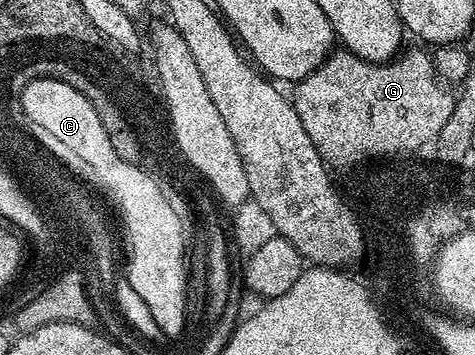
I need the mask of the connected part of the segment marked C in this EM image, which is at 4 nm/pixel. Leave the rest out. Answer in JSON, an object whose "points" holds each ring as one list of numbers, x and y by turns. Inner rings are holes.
{"points":[[32,81,22,90,21,110,24,112,24,118,32,136,48,152,52,151,56,155,53,157,64,168,76,168,76,172,84,172,88,180,95,180,95,185,108,188,108,193,116,196,116,204,124,208,124,216,119,223,124,228,125,238,128,239,127,287,141,298,142,307,149,311,149,321,161,330,165,338,183,337,185,335,184,320,189,319,188,265,186,251,184,252,186,238,180,233,176,208,170,206,162,190,157,190,156,183,148,180,148,176,140,176,140,172,133,172,132,168,128,168,128,164,120,164,120,160,112,156,112,148,108,148,108,140,104,140,104,128,100,128,100,120,96,120,96,112,92,112,92,108,88,108,88,104,84,104,84,100,80,100,80,96,72,92,72,88,66,88,64,84,57,81]]}

